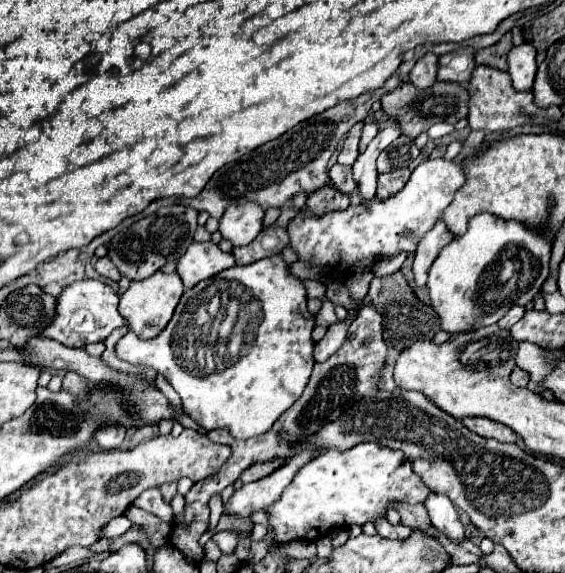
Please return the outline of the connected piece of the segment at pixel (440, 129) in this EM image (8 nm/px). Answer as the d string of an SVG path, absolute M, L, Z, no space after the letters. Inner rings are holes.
M440 122L440 124L432 124L430 130L428 130L428 138L436 140L436 138L442 138L446 134L452 134L454 132L454 126L452 124L446 124L446 122Z

